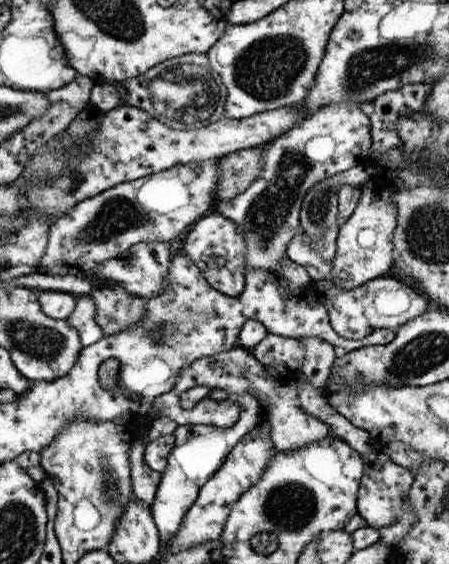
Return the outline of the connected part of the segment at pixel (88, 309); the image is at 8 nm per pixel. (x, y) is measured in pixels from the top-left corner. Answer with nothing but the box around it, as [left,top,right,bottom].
[68,294,105,346]

